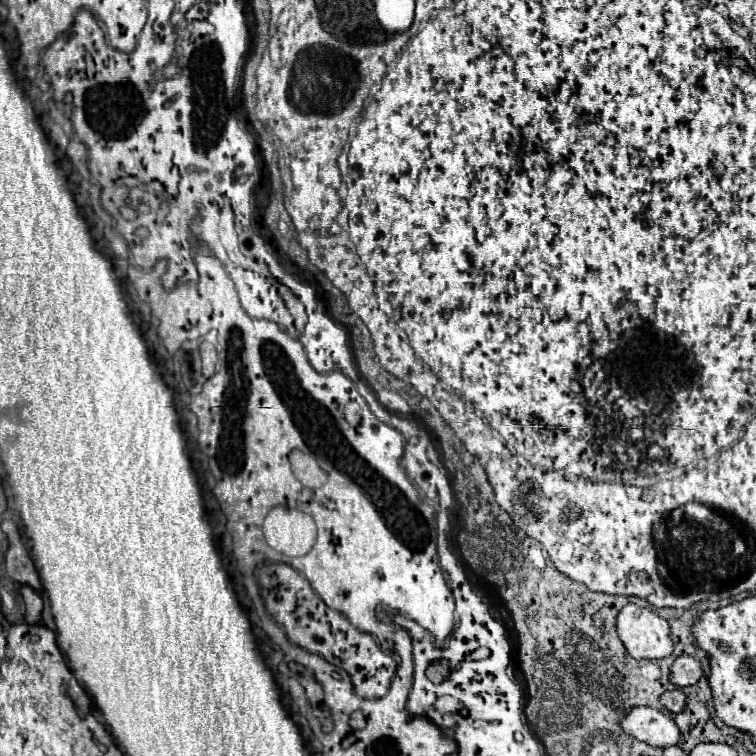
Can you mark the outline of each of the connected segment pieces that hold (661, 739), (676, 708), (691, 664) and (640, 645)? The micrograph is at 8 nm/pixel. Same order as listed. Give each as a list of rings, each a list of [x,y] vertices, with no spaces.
[[[634,707],[620,723],[628,735],[652,747],[674,747],[680,743],[680,729],[670,715],[652,707]]]
[[[674,689],[674,691],[666,691],[662,697],[660,697],[662,705],[670,711],[670,713],[682,713],[684,707],[686,707],[686,693],[680,691],[680,689]]]
[[[682,655],[674,661],[672,665],[672,681],[678,685],[678,687],[688,687],[688,685],[696,685],[704,671],[702,671],[702,663],[696,659],[696,657],[690,657],[690,655]]]
[[[626,605],[618,613],[618,637],[634,659],[664,659],[674,651],[670,625],[650,609]]]

